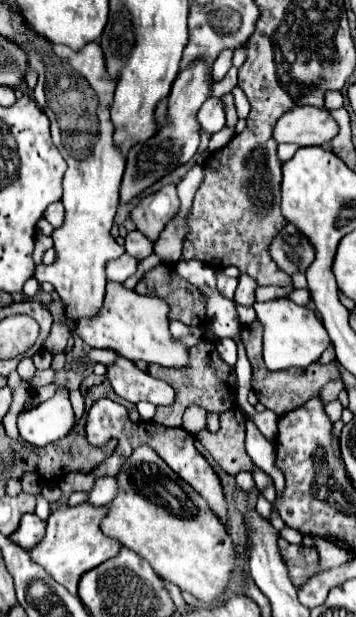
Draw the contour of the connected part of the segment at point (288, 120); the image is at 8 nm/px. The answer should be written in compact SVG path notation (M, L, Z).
M297 106L281 116L273 136L279 142L295 142L299 146L321 146L339 134L339 126L325 108Z

